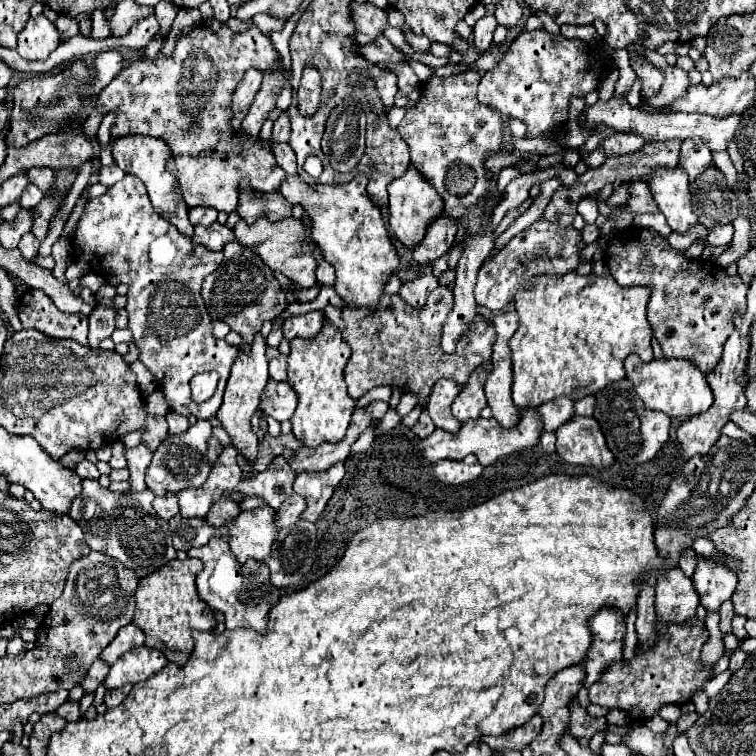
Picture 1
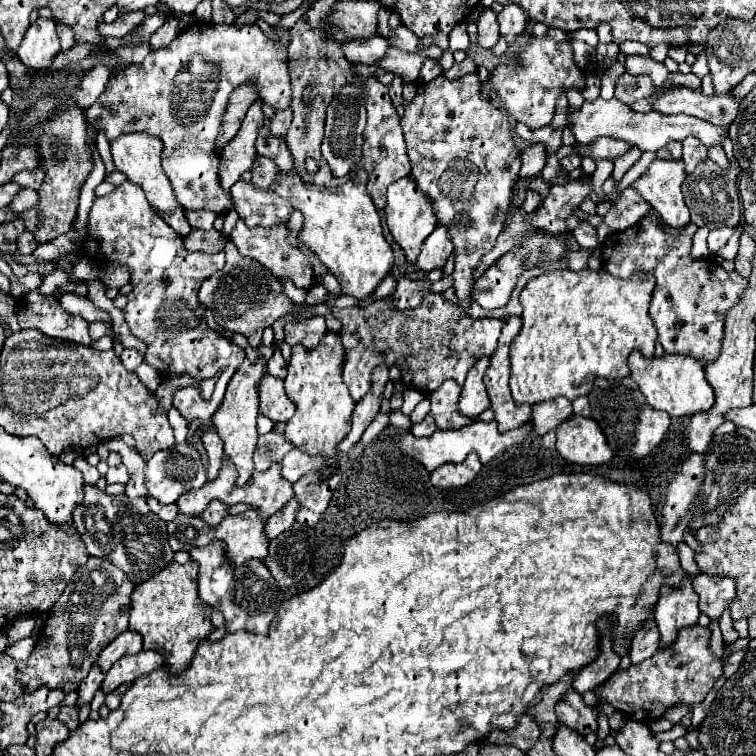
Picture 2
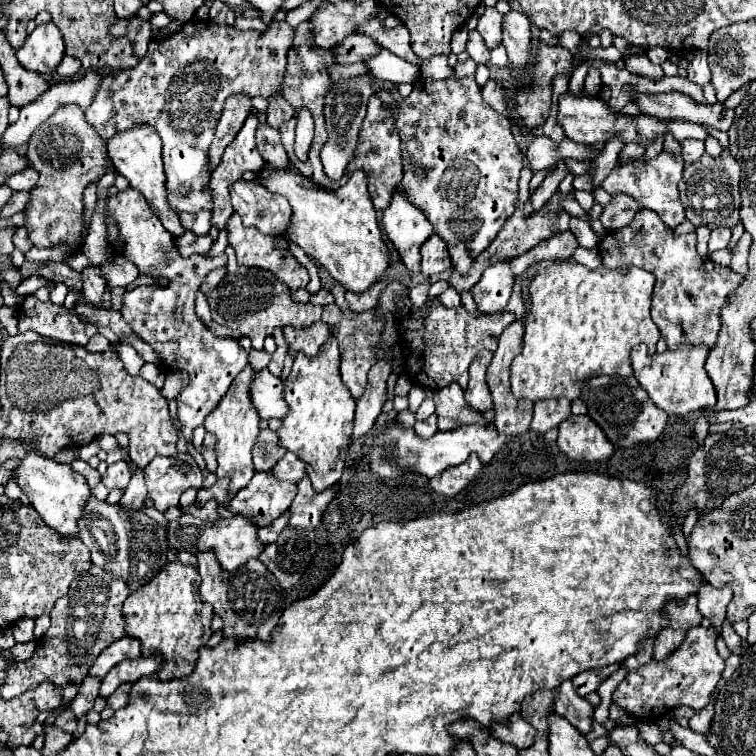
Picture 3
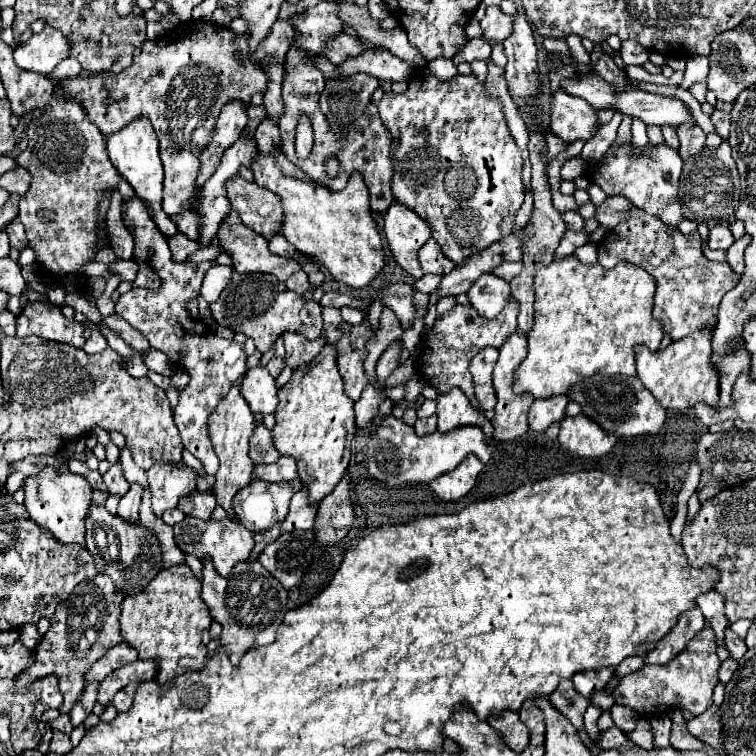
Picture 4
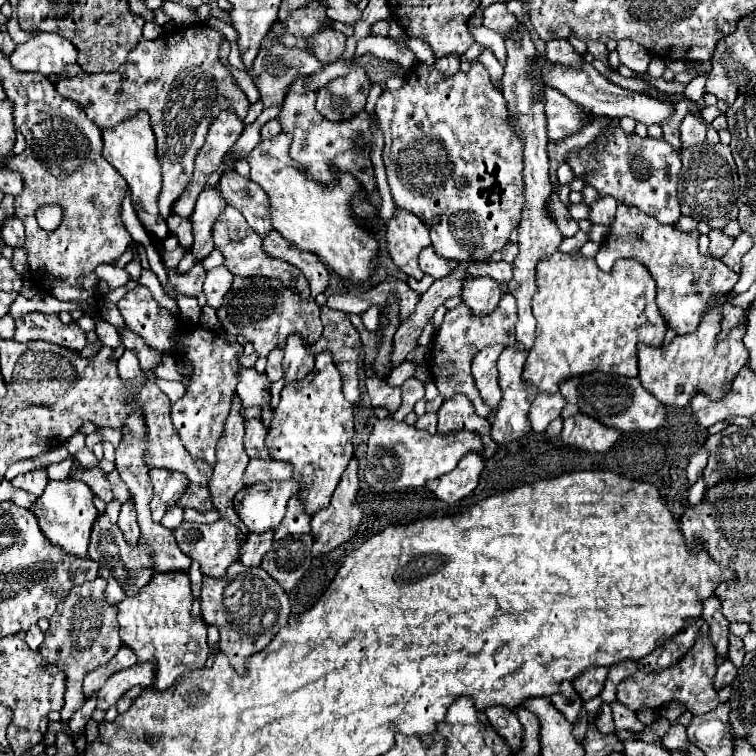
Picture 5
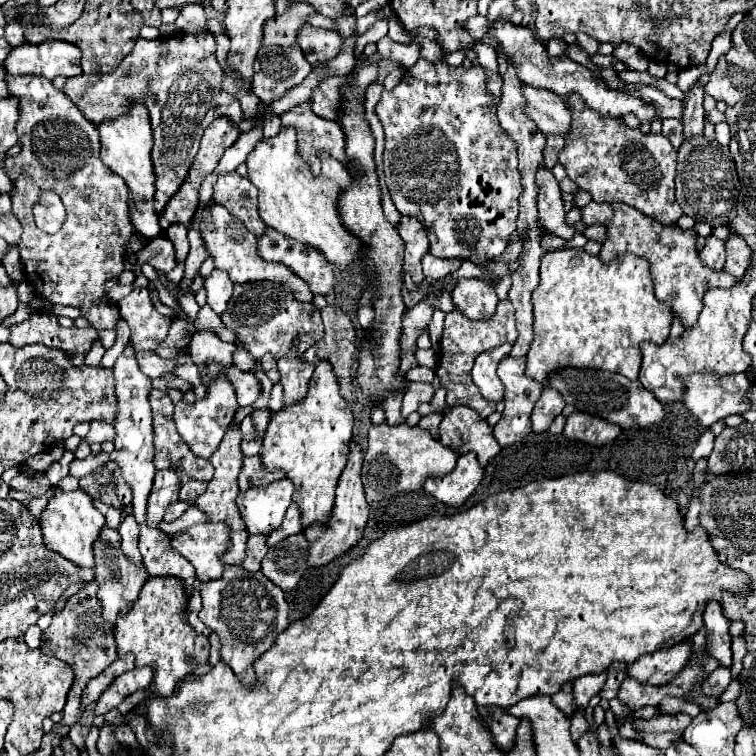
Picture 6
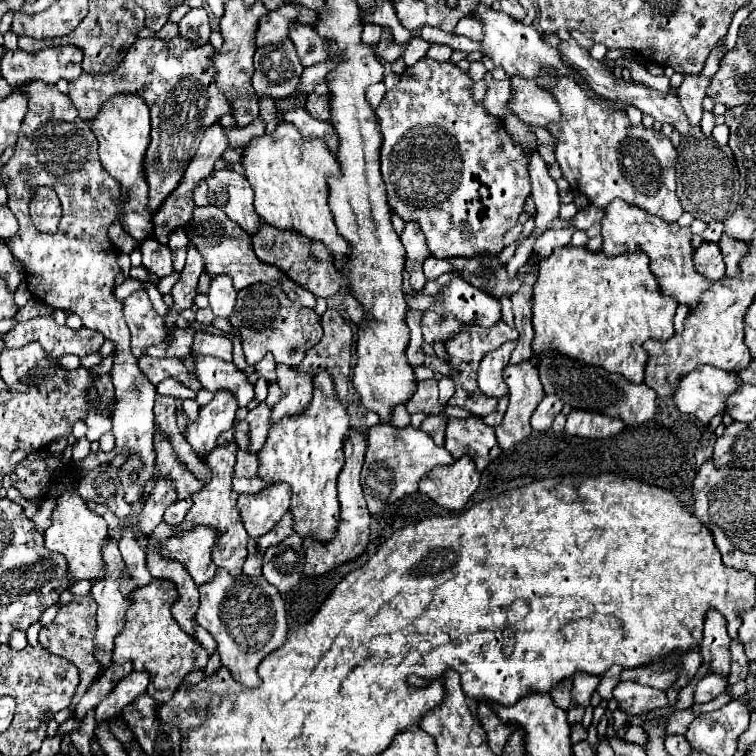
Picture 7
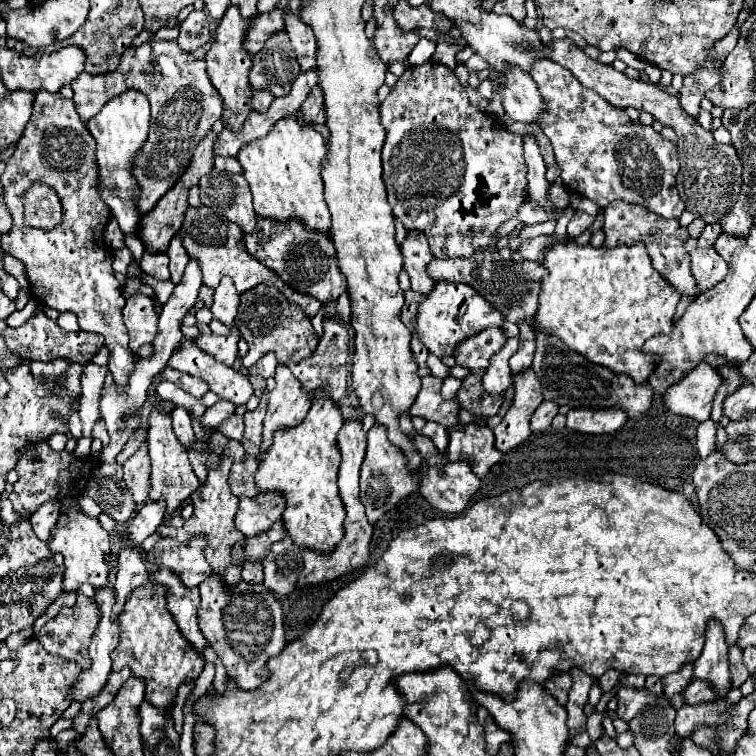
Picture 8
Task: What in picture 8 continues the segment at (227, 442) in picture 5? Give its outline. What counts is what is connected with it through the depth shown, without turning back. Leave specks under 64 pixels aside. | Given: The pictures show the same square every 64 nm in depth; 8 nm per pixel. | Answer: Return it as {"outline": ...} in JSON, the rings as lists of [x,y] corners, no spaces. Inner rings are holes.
{"outline":[[[222,456],[220,464],[216,464],[216,468],[210,468],[208,470],[208,478],[206,482],[190,496],[194,500],[194,512],[192,516],[184,522],[182,528],[170,528],[168,526],[160,526],[160,532],[164,536],[172,536],[176,538],[178,542],[188,542],[190,538],[198,536],[198,534],[204,534],[208,538],[208,544],[206,544],[206,560],[208,564],[212,566],[214,572],[222,574],[224,582],[228,586],[236,586],[240,582],[240,572],[242,572],[242,566],[234,566],[232,564],[232,548],[236,542],[242,542],[246,536],[236,528],[234,524],[234,516],[236,516],[236,510],[238,510],[238,496],[234,496],[230,492],[230,486],[228,486],[228,472],[232,468],[232,458],[230,456]]]}

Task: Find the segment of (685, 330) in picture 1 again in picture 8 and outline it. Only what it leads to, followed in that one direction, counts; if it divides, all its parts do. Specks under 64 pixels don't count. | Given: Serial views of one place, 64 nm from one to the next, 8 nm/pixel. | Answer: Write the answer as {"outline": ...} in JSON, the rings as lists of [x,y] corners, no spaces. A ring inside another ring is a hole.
{"outline":[[[622,200],[612,202],[610,206],[606,206],[602,210],[604,216],[604,246],[606,248],[618,248],[618,246],[632,246],[642,242],[652,258],[652,266],[654,270],[672,286],[676,288],[676,292],[680,292],[682,296],[690,296],[696,298],[698,294],[698,284],[696,278],[690,272],[690,254],[684,250],[684,242],[690,238],[688,230],[682,228],[678,224],[678,220],[664,220],[662,216],[656,216],[654,212],[648,212],[648,208],[644,206],[636,206],[636,204],[624,204]]]}

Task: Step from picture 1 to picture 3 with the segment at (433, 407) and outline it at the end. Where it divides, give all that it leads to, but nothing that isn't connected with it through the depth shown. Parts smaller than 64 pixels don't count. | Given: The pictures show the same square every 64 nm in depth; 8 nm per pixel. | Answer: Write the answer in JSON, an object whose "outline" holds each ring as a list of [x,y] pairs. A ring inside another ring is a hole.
{"outline":[[[452,382],[446,388],[434,392],[438,430],[452,430],[464,424],[486,424],[480,412],[472,412],[472,408],[464,402],[464,390]]]}

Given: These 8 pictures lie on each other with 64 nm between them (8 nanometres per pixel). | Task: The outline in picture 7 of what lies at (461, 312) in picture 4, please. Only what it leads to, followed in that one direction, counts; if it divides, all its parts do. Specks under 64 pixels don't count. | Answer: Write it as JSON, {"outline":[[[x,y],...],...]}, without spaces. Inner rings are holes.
{"outline":[[[498,320],[494,326],[480,326],[480,324],[462,324],[460,326],[460,332],[458,336],[454,338],[448,338],[446,340],[446,352],[450,356],[448,364],[454,368],[454,374],[450,374],[450,378],[454,380],[454,396],[448,400],[450,406],[460,406],[468,412],[472,412],[474,416],[488,416],[496,410],[496,398],[488,398],[480,392],[478,384],[476,384],[476,370],[478,370],[478,364],[482,360],[484,354],[492,352],[494,348],[502,346],[504,342],[512,342],[512,340],[518,340],[518,330],[514,326],[508,326],[504,320]]]}

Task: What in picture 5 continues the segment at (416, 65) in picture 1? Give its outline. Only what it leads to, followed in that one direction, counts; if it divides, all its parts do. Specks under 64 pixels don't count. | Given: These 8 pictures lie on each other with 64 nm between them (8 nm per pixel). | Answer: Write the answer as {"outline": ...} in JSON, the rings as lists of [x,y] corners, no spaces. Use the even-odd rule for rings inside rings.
{"outline":[[[449,54],[448,56],[444,56],[444,58],[438,58],[434,66],[438,68],[440,74],[444,74],[446,78],[450,78],[450,76],[454,76],[454,74],[460,70],[460,64],[459,55]]]}

